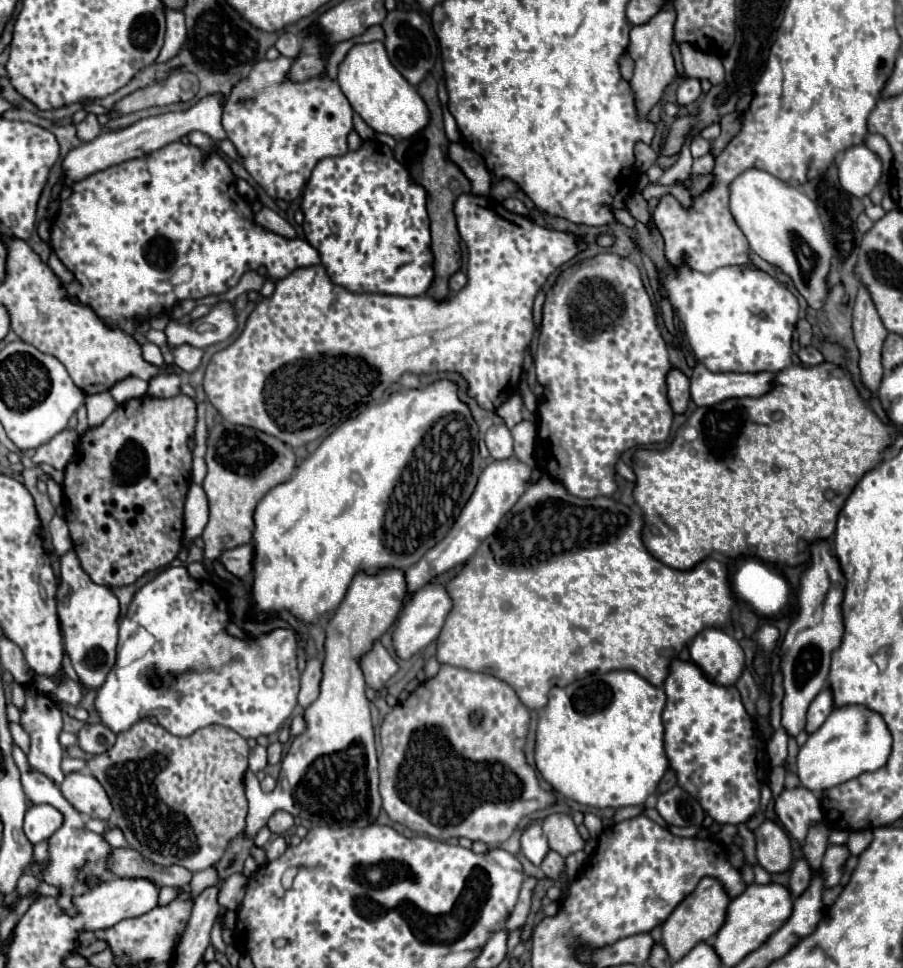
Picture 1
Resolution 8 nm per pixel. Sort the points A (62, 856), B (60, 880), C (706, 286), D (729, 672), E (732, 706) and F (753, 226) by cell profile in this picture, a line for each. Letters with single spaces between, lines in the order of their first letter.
A B
C
D
E
F

